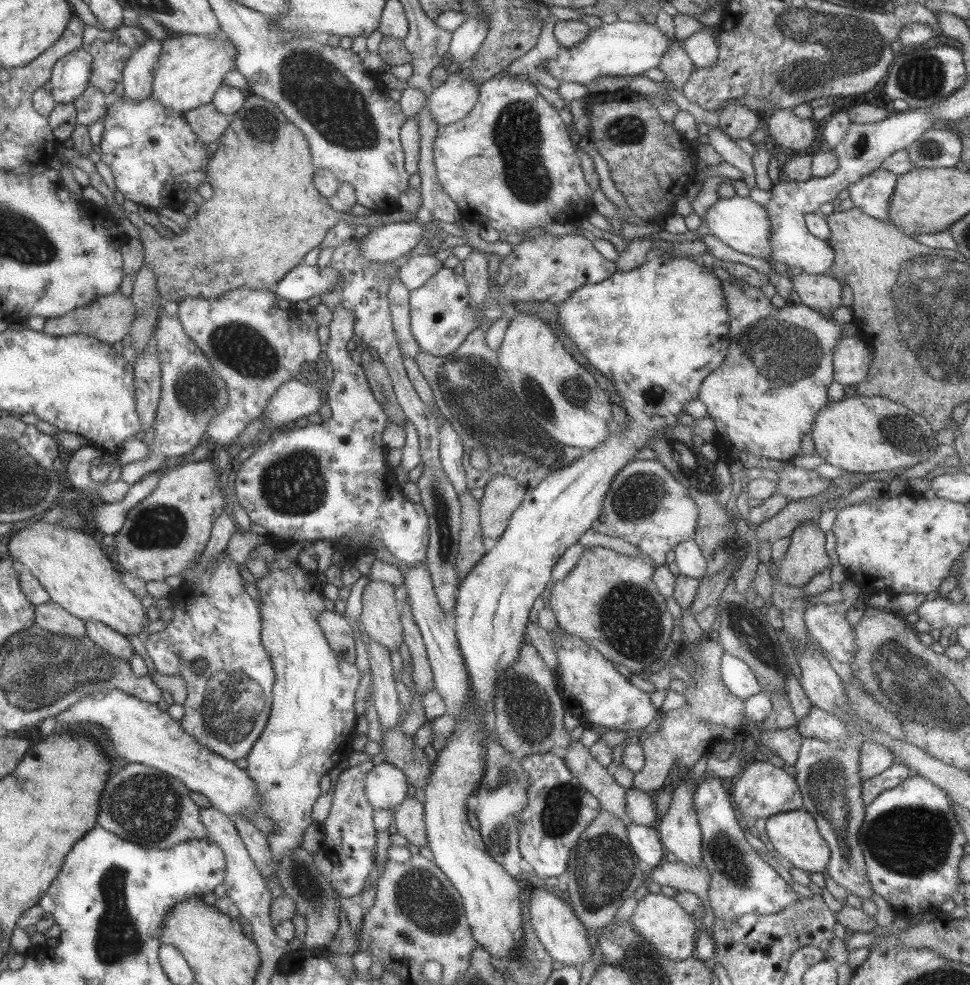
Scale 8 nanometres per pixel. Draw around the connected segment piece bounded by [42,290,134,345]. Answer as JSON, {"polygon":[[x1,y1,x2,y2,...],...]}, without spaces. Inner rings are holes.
{"polygon":[[117,290,114,294,100,297,86,306,75,308,73,311,47,319,42,329,43,334,51,336,64,336,69,333,83,334,94,337,99,343,113,344,120,342,125,336,134,318,133,304,129,297,122,296],[83,324,83,328,81,328]]}

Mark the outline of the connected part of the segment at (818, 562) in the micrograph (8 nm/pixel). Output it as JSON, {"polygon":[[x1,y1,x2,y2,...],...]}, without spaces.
{"polygon":[[813,521,803,522,803,524,793,528,793,532,789,534,789,546,783,558,777,562,776,578,785,585,803,589,803,586,811,578,814,578,821,570,831,566,823,547,824,544,825,533]]}

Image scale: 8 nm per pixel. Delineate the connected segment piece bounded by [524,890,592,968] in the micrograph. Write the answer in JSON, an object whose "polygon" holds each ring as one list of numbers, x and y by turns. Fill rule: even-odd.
{"polygon":[[533,890,533,894,524,895,531,896,528,907,531,927,552,960,576,968,589,961,592,956,589,942,587,942,589,934,575,917,573,908,567,906,559,896,553,896,545,890]]}

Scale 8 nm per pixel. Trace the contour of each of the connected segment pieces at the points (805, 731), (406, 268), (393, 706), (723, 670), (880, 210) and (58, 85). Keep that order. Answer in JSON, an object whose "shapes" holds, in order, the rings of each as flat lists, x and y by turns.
{"shapes":[[[810,706,807,716,796,720,795,727,803,739,814,739,817,741,843,740,845,725,837,715,816,706]],[[416,255,411,256,399,265,398,277,405,287,411,291,420,288,442,264,443,255]],[[370,637,367,641,367,663,373,707,382,728,391,730,400,724,399,715,402,713,395,691,393,666,388,650]],[[729,653,723,654,719,660,719,672,723,685,739,699,745,700,751,695,761,693,762,688,755,675,739,658,735,658]],[[878,167,849,184,846,189,855,208,867,216,887,222,887,200,891,198,896,180,893,172]],[[79,47,69,51,59,60,55,61,52,68,49,84,53,87,50,91,51,97,56,103,72,103,77,99,77,96,85,90,90,78,91,55]]]}

